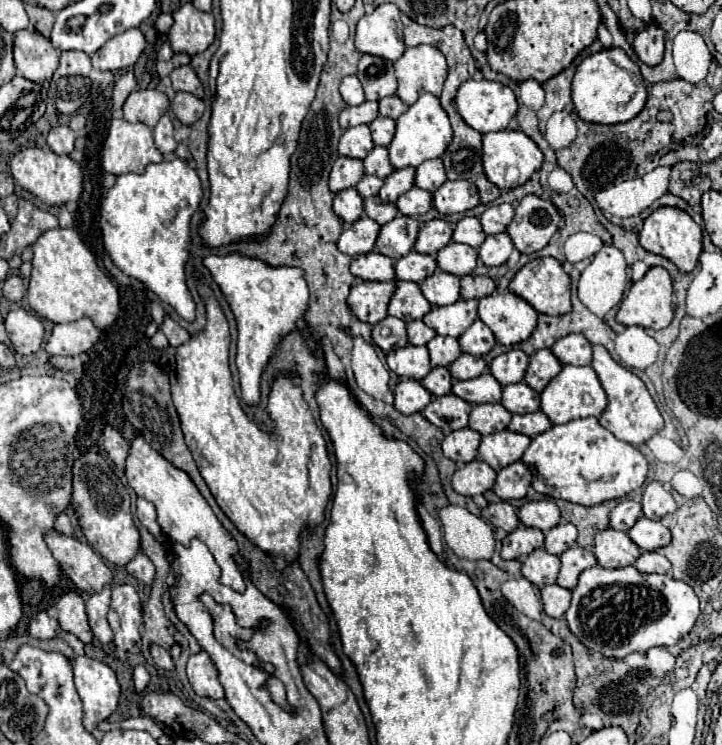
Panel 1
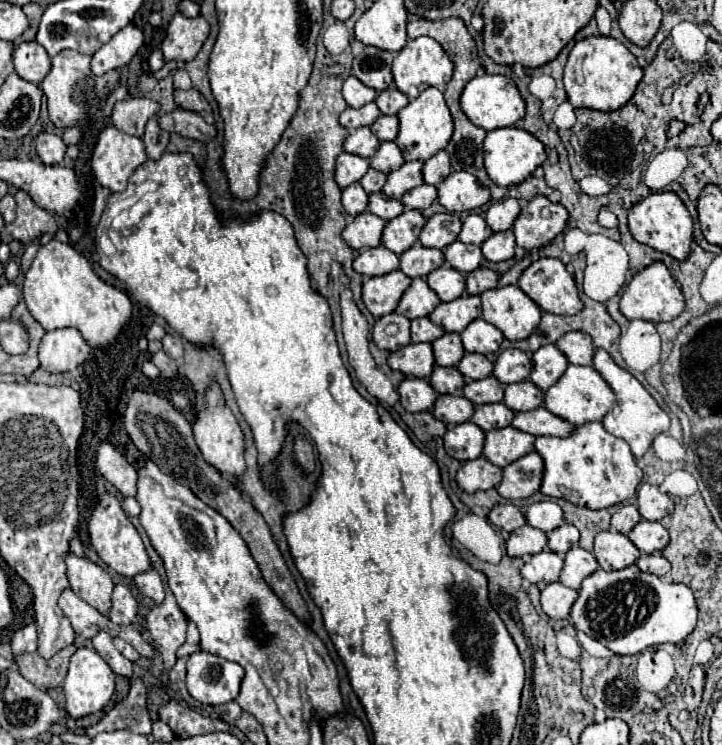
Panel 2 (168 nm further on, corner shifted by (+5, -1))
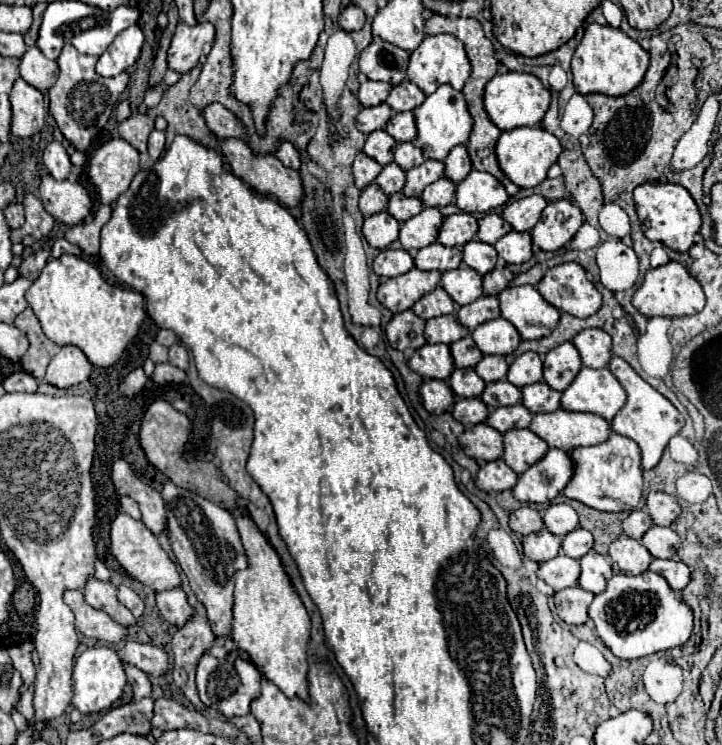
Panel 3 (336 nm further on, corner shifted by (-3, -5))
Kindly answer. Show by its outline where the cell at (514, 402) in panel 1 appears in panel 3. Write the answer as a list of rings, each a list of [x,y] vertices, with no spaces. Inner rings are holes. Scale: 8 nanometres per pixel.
[[[536,382],[522,388],[522,404],[532,412],[554,412],[560,408],[562,394],[550,388],[546,382]]]

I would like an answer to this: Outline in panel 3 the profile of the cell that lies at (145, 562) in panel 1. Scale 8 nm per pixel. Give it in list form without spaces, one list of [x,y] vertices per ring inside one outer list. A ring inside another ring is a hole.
[[[172,588],[172,590],[158,592],[156,594],[156,604],[158,604],[164,620],[168,620],[174,626],[184,626],[194,616],[194,608],[190,606],[182,588]]]

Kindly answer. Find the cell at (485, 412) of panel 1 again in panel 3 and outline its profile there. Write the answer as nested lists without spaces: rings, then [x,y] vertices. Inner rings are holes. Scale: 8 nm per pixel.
[[[516,404],[516,406],[500,406],[496,410],[490,412],[486,424],[500,430],[502,434],[512,430],[512,428],[528,428],[530,422],[532,422],[534,414],[524,408],[522,404]]]

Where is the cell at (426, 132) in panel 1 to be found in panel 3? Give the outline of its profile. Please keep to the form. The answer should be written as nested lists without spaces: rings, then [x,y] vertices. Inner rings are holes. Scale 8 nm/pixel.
[[[442,84],[434,94],[426,96],[426,100],[414,110],[414,116],[418,124],[418,138],[414,140],[414,144],[420,146],[424,150],[424,156],[432,160],[444,160],[454,146],[466,144],[474,124],[464,94],[460,90],[454,90],[450,84]]]

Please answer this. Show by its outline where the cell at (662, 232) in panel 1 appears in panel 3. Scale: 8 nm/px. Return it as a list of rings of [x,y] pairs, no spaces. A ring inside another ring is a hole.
[[[644,182],[636,186],[634,202],[644,236],[648,240],[662,242],[678,252],[686,252],[694,244],[694,234],[700,230],[700,210],[684,186],[672,182]]]

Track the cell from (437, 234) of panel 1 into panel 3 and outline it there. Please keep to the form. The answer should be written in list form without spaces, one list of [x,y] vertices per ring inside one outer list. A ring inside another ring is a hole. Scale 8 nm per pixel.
[[[458,212],[454,216],[444,218],[444,224],[442,224],[440,234],[438,234],[438,242],[444,244],[444,246],[456,246],[456,248],[460,248],[466,242],[474,240],[476,232],[478,232],[476,218],[472,214]]]

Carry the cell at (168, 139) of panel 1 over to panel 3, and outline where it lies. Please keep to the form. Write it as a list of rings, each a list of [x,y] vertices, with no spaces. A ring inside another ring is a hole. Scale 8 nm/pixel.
[[[152,130],[150,138],[148,138],[148,154],[150,154],[152,162],[158,160],[158,156],[160,156],[162,150],[164,150],[164,132]]]

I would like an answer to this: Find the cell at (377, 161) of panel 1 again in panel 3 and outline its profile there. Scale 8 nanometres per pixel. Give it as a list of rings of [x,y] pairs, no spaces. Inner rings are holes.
[[[402,142],[402,144],[398,144],[398,148],[394,152],[394,162],[402,170],[410,170],[414,166],[420,166],[424,162],[424,156],[422,156],[422,150],[418,146],[414,146],[412,142]]]

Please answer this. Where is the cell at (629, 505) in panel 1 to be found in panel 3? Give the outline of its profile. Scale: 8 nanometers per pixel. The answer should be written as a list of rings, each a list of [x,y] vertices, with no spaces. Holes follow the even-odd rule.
[[[634,510],[630,512],[630,516],[622,522],[622,528],[624,528],[624,534],[634,538],[634,540],[642,540],[642,536],[650,530],[652,526],[652,518],[644,512],[644,510]]]

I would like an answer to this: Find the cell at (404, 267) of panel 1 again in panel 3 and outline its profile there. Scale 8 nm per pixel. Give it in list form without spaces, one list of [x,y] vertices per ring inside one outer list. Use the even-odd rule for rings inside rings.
[[[434,242],[418,250],[414,264],[420,270],[440,270],[440,272],[454,270],[462,264],[462,250],[456,246],[448,248],[448,246],[442,246],[440,242]]]

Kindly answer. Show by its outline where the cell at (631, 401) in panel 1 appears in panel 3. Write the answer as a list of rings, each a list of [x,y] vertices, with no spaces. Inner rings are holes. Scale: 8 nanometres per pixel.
[[[614,356],[610,360],[610,372],[620,380],[620,384],[624,386],[626,394],[628,394],[628,400],[624,404],[624,408],[614,416],[612,420],[612,430],[616,434],[622,434],[622,436],[628,436],[632,438],[640,450],[642,450],[642,468],[644,470],[652,470],[660,458],[662,458],[662,452],[668,444],[668,440],[672,436],[676,436],[682,426],[684,426],[684,416],[676,410],[676,406],[672,406],[672,402],[668,402],[658,390],[654,390],[648,382],[644,382],[628,362],[624,362],[622,358]]]

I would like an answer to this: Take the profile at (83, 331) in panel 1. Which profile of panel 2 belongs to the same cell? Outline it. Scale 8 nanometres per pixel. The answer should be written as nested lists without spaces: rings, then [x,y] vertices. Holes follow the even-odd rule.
[[[60,328],[46,332],[40,340],[38,360],[48,372],[68,372],[82,364],[90,354],[90,346],[76,328]]]

